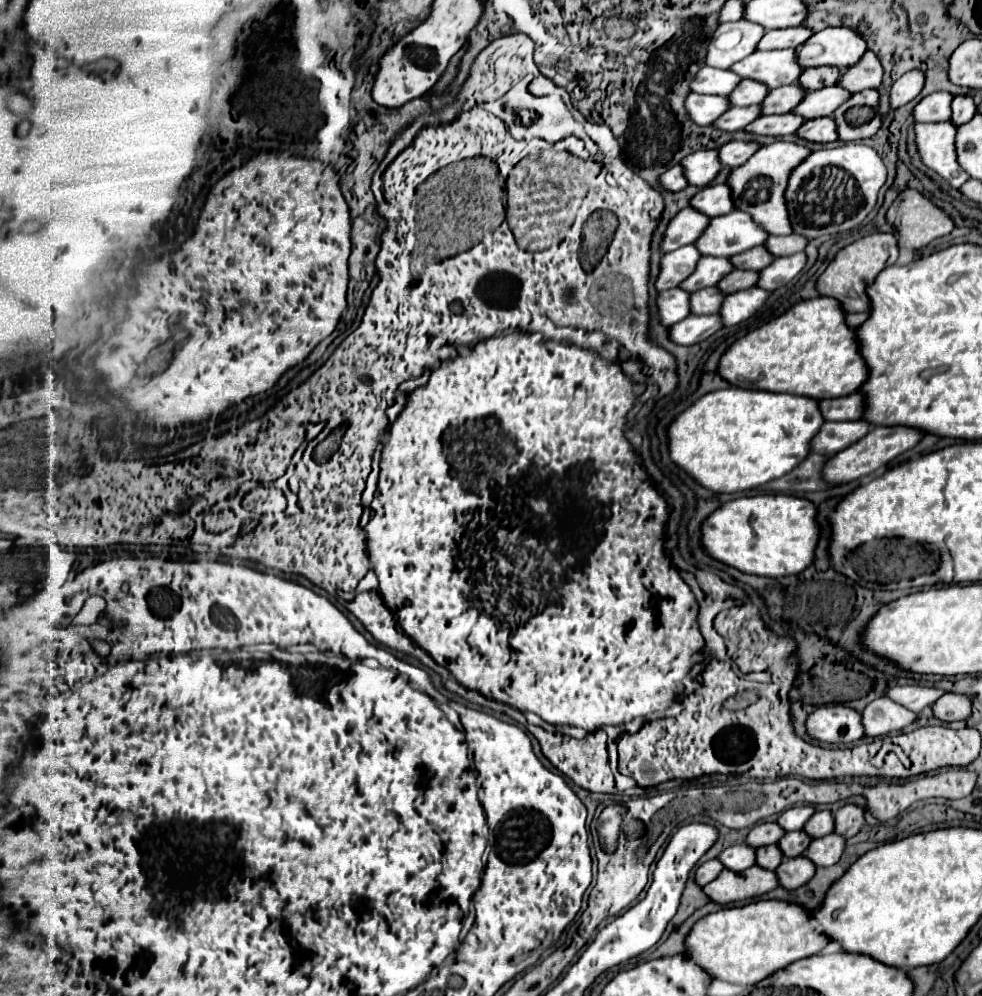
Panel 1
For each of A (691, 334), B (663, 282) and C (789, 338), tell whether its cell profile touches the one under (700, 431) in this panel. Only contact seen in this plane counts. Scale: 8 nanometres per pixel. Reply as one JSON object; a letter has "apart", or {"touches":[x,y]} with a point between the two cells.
{"A":"apart","B":"apart","C":{"touches":[776,391]}}

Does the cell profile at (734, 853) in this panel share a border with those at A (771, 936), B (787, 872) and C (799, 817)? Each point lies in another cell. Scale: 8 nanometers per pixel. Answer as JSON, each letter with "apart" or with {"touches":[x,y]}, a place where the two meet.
{"A":"apart","B":"apart","C":"apart"}

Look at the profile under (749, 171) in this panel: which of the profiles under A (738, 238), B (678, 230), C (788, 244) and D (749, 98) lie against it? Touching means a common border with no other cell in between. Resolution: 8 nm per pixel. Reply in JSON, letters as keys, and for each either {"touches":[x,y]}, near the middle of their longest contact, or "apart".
{"A":{"touches":[754,220]},"B":"apart","C":{"touches":[782,234]},"D":"apart"}

